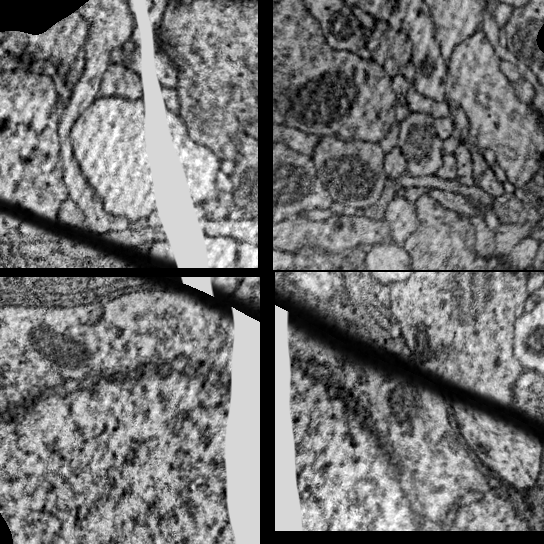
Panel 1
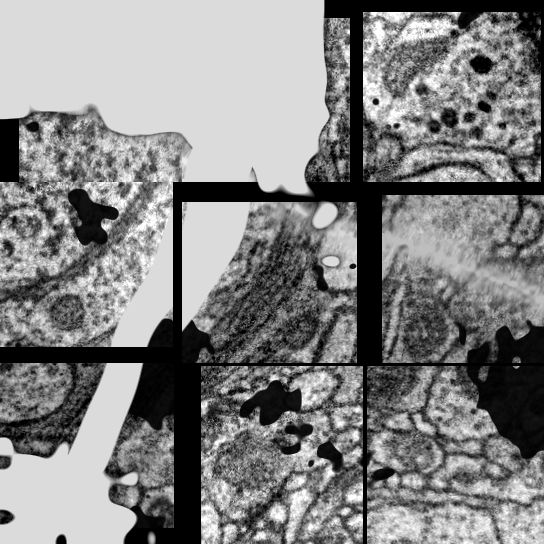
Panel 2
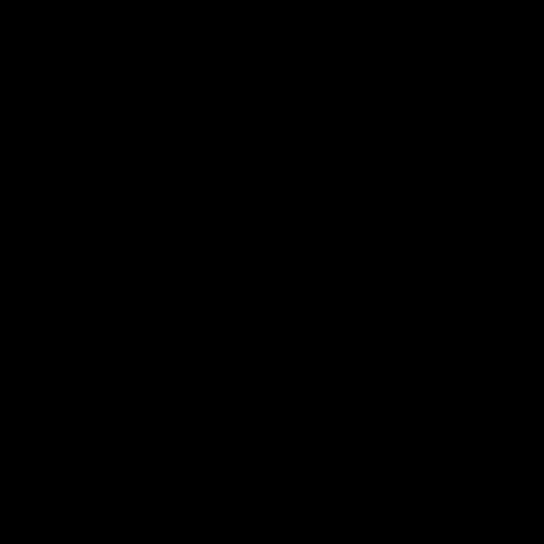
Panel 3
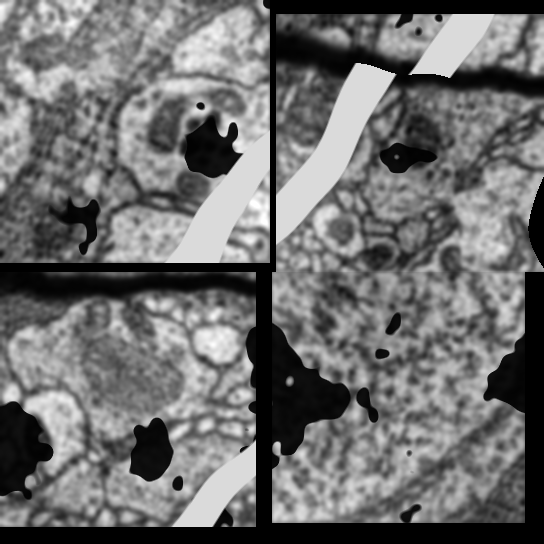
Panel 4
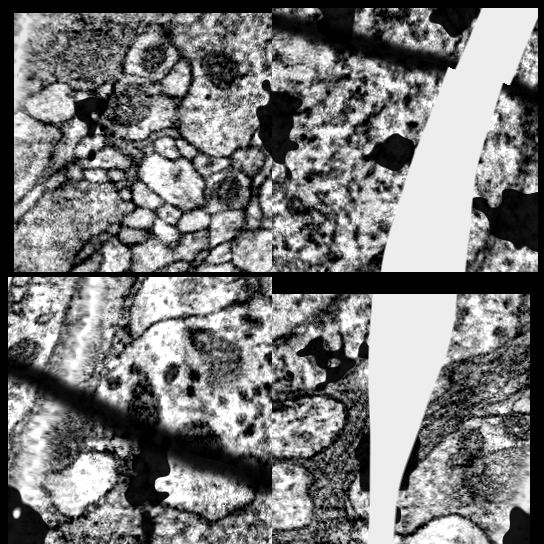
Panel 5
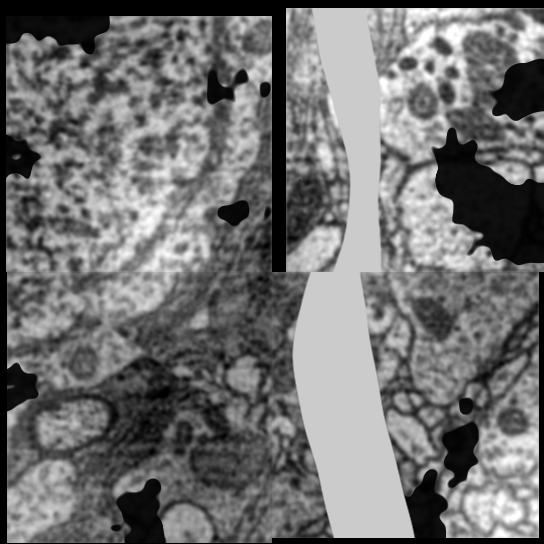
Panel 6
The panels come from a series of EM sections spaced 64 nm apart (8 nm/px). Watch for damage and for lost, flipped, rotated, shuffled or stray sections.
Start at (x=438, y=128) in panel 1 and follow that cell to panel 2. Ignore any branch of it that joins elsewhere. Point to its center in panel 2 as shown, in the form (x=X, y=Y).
(x=413, y=482)

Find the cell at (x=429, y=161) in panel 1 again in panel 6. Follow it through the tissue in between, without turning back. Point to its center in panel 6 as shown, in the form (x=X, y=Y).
(x=411, y=436)

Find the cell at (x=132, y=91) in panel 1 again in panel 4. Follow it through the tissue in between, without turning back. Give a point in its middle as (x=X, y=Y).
(x=517, y=64)

